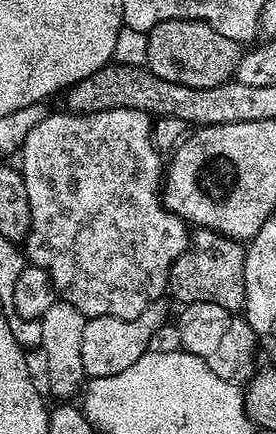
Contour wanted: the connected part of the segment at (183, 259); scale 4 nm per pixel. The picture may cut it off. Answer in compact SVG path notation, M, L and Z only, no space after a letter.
M198 229L192 235L191 245L175 260L169 273L168 293L174 294L181 304L206 302L222 305L234 312L245 308L245 246L233 238L225 238L214 230Z

